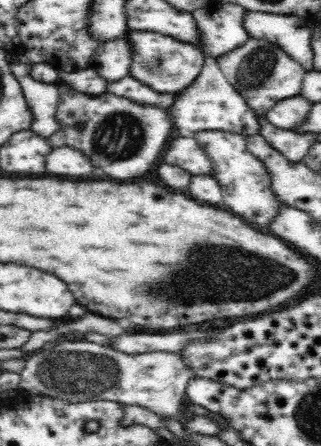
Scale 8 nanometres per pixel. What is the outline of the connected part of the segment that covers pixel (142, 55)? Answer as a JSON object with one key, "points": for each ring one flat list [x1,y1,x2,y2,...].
{"points":[[129,29,125,34,132,45,132,64,128,76,146,83,155,91,179,93,201,74,206,56,197,45,150,30]]}

